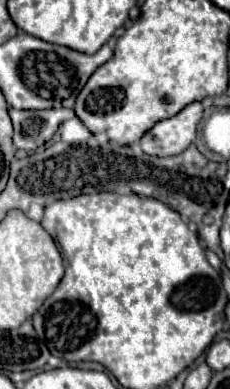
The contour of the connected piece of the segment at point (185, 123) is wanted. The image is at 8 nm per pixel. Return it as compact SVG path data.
M201 103L187 105L181 113L175 117L163 119L155 123L143 137L141 137L141 149L147 155L153 157L171 157L181 151L185 151L197 133L197 123L203 115Z

